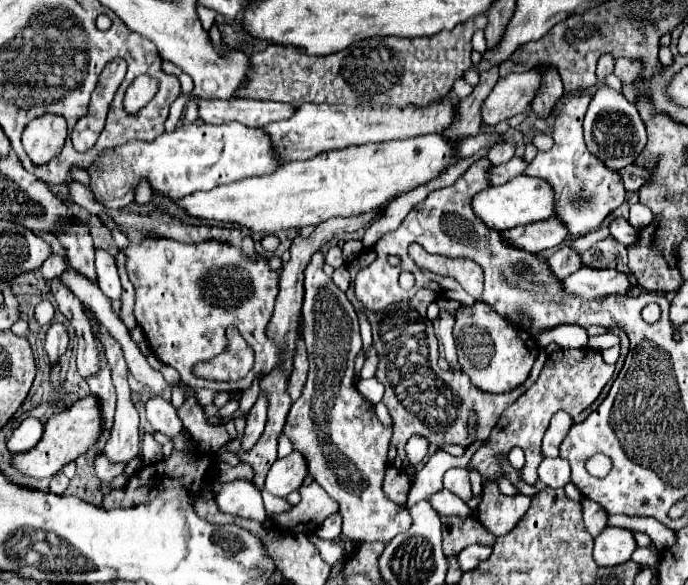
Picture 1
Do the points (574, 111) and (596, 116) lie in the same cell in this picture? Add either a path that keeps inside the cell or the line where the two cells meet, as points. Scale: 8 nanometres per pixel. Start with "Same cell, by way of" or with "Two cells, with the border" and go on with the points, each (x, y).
Two cells, with the border (592, 93), (592, 99), (583, 123), (584, 140), (587, 149), (597, 159), (601, 159), (609, 169), (617, 172)

